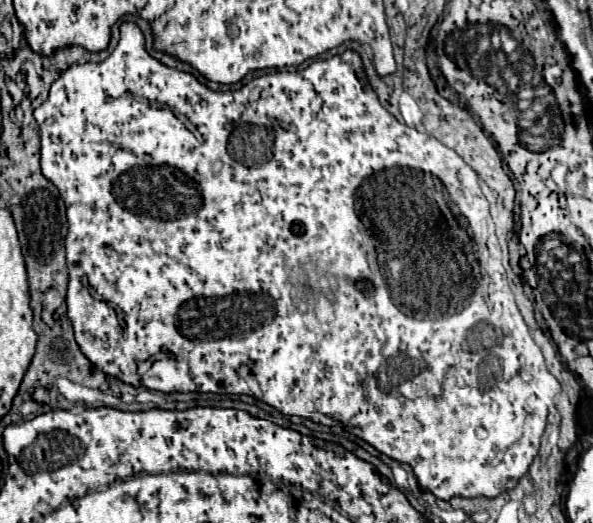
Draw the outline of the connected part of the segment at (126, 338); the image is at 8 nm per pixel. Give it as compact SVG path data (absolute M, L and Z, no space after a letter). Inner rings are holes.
M121 23L119 33L121 37L117 47L103 63L71 65L69 69L61 71L59 79L55 79L49 89L47 101L35 109L35 121L39 119L37 125L41 133L41 169L43 175L59 189L67 207L67 316L73 325L75 341L81 353L99 371L133 385L135 389L147 387L161 393L245 393L275 407L283 415L307 417L321 425L343 425L349 433L367 441L387 457L411 465L419 485L443 501L453 497L497 497L503 491L513 489L519 479L527 475L531 461L539 453L539 441L547 425L547 413L555 395L561 391L561 385L547 371L543 355L531 339L531 333L515 305L507 283L507 273L501 265L501 249L497 243L495 225L489 215L487 199L481 193L477 173L455 151L439 143L435 137L399 123L379 103L377 93L367 81L361 55L355 51L347 49L341 55L315 61L303 71L255 77L237 91L213 91L199 83L191 73L167 67L153 59L145 49L143 31L135 23ZM397 165L425 169L439 177L451 199L469 219L473 253L469 254L469 235L463 245L463 253L471 271L467 275L453 275L451 296L439 315L433 311L427 315L423 313L423 317L413 317L401 313L393 305L387 281L379 271L374 241L372 237L364 236L365 227L353 205L357 187L365 177ZM472 263L478 263L478 271ZM115 307L123 317L125 329L119 325ZM145 363L149 365L145 373L139 375L139 365Z

